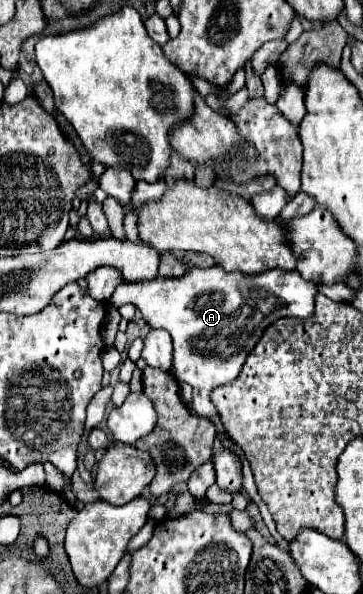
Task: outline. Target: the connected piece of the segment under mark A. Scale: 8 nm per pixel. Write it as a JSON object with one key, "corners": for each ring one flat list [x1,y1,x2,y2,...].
{"corners":[[212,266,212,268,190,268,190,270,188,270,184,276,180,276,180,278,156,276,156,278,152,278,152,280,132,282,132,284,130,284,132,302,128,302,128,304,134,304,134,306,140,310,142,318,150,324,150,328,162,328,162,330,168,330,168,332,170,332,170,336,172,336,172,340,174,340,174,374,176,374,176,378,178,378,180,382,188,382,188,384,194,388,194,402,192,402,192,404,194,404,194,410,196,410,200,416,206,416,206,418,208,418,208,416,214,416,214,414,216,414,216,408,214,408,214,404,212,404,212,400,210,400,210,392,212,392,216,386,230,384,230,382,236,380,238,372,242,370,242,366,244,366,244,362,246,362,246,356,252,352,252,348,258,344,262,332,264,332,272,322,276,322,278,318,286,318,286,316,296,316,296,318,308,318,308,316,312,316,316,292,318,292,316,284,314,284,314,282,306,282,296,270,286,272,286,270,282,270,282,268,274,268,274,270,266,270,266,272,262,272,262,274,242,274,242,272,226,272,226,270,222,270,220,266]]}

